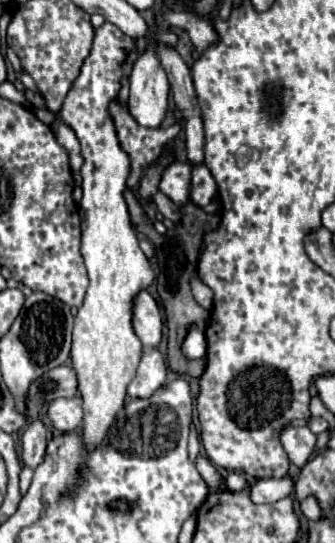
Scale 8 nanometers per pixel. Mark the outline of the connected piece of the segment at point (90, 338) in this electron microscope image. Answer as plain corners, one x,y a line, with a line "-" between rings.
106,22
96,30
94,36
94,46
90,56
84,60
84,66
80,70
80,76
72,84
72,90
68,92
62,112
58,118
68,124
82,146
82,200
80,200
80,218
82,218
82,256
86,262
90,286
84,298
84,304
78,308
78,314
74,318
74,332
72,332
72,366
78,376
78,390
84,400
84,424
82,424
82,440
86,448
94,448
102,442
104,434
112,426
116,414
122,410
124,400
126,400
126,386
132,382
136,368
142,358
142,342
138,340
134,328
132,328
132,306
134,298
138,296
140,290
146,290
152,280
154,272
150,268
150,262
146,260
144,252
138,246
138,238
130,226
130,214
128,206
124,202
124,188
126,188
126,178
130,176
130,158
128,154
120,148
114,122
108,114
110,100
118,96
120,90
120,78
128,76
134,62
138,58
136,42
128,38
124,32
120,32
116,26

